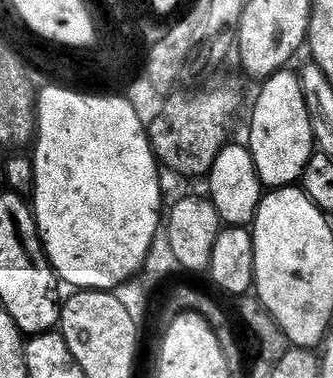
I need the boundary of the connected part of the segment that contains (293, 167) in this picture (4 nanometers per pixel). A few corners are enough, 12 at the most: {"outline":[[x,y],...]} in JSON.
{"outline":[[287,67],[262,78],[245,144],[260,182],[298,182],[309,111]]}

